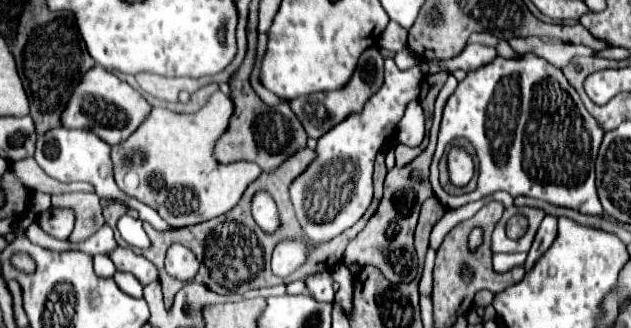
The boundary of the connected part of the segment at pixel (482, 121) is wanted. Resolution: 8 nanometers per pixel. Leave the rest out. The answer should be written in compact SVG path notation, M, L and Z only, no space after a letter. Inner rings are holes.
M532 52L524 54L522 58L496 56L490 64L484 64L478 70L468 72L468 76L458 84L456 92L448 98L442 116L436 154L430 166L430 182L436 198L448 208L460 208L496 190L506 190L514 198L522 194L552 202L556 206L574 208L584 214L602 214L602 206L596 194L596 174L594 174L594 164L602 138L604 138L604 128L600 128L600 124L586 110L582 98L578 96L574 86L566 80L562 68L546 62L544 58ZM458 136L470 140L470 144L476 150L479 164L478 186L470 194L450 196L438 184L438 162L444 156L446 146L452 144Z

